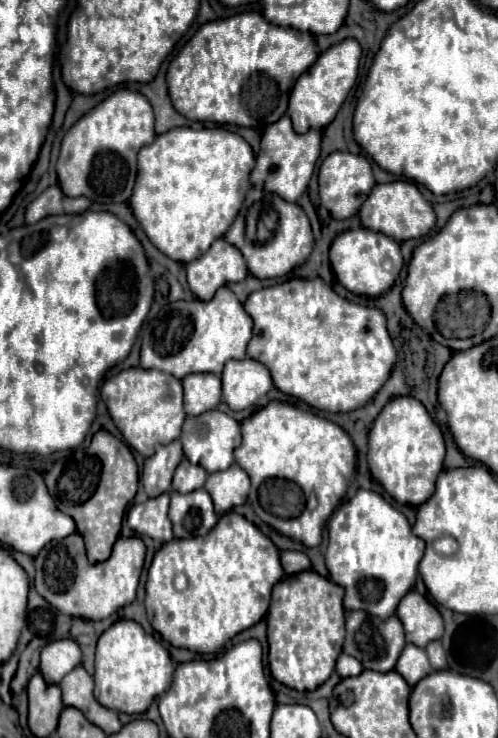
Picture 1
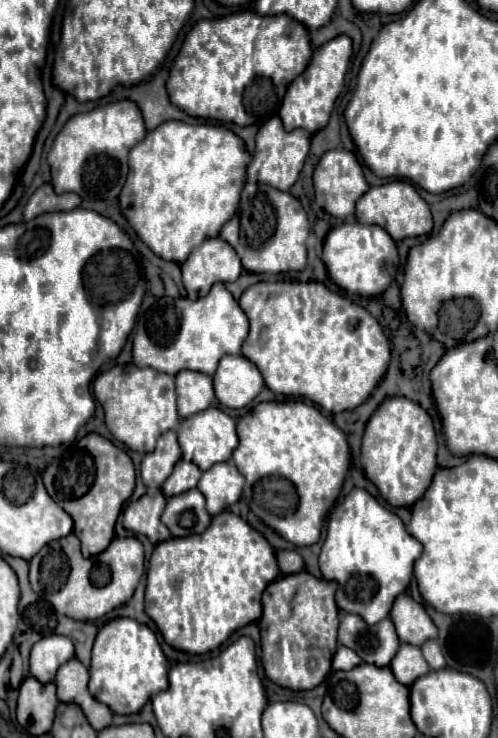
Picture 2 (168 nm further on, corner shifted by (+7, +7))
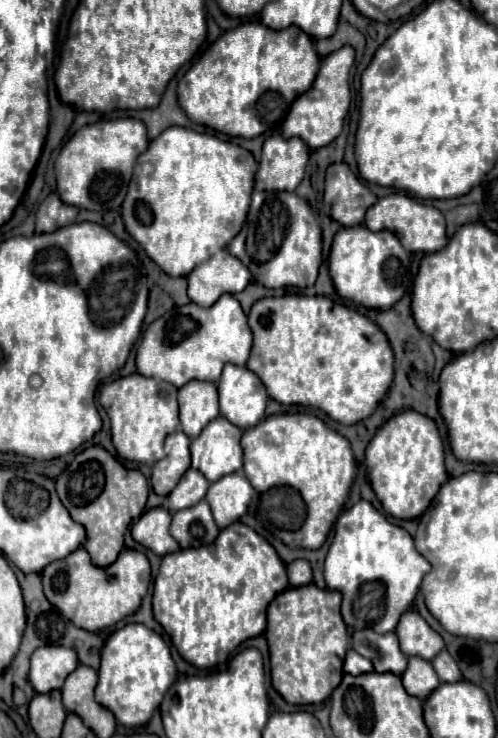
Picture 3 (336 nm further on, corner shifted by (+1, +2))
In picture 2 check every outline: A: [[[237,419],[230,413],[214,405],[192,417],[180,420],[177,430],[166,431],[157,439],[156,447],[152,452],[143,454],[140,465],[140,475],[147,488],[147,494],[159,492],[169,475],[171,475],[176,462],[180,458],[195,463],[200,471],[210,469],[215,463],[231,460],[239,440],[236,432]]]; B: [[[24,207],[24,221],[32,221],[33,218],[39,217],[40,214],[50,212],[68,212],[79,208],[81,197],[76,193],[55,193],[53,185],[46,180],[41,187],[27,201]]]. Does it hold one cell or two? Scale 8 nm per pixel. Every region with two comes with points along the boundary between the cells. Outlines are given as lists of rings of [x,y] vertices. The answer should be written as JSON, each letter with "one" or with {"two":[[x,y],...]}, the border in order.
{"A":{"two":[[177,430],[177,441],[182,457]]},"B":"one"}

